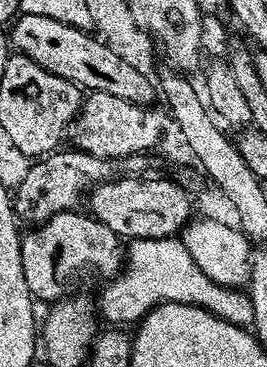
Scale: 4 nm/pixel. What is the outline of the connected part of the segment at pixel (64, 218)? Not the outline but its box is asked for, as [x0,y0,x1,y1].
[20,210,124,302]

